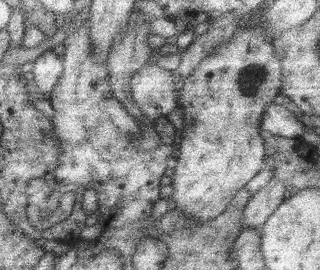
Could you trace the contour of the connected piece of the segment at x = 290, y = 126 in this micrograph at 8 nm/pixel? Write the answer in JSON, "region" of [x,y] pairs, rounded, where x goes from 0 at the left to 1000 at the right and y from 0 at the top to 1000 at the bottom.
{"region":[[[856,378],[828,389],[822,426],[809,441],[816,493],[838,493],[891,515],[934,511],[950,489],[947,467],[922,422]]]}

